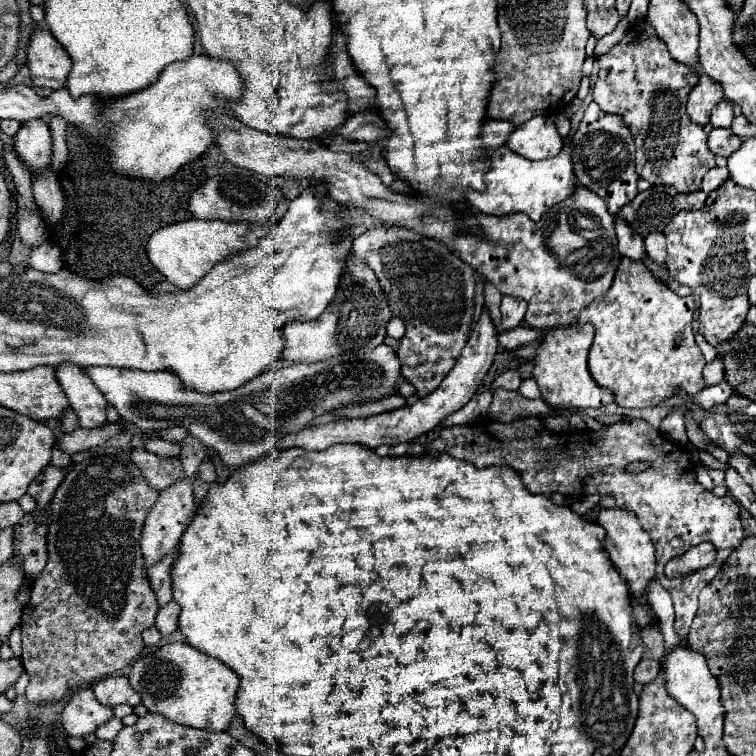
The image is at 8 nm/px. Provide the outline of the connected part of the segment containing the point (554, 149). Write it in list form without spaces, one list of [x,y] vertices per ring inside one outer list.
[[[536,116],[520,124],[510,134],[506,146],[528,160],[544,160],[562,150],[562,138],[552,118]]]

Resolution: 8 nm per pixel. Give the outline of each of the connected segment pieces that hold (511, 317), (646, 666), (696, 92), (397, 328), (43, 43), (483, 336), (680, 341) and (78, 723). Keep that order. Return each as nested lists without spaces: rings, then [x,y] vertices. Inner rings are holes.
[[[502,296],[502,304],[500,304],[500,314],[502,314],[502,322],[500,322],[500,330],[514,330],[516,326],[520,326],[524,314],[526,314],[526,302],[514,296]]]
[[[644,658],[634,670],[634,680],[640,684],[648,684],[658,676],[658,672],[660,672],[660,662],[652,658]]]
[[[706,74],[700,76],[700,82],[694,86],[694,90],[688,96],[688,116],[692,122],[706,126],[710,118],[710,110],[724,98],[722,86],[718,82],[712,82]]]
[[[392,318],[390,324],[388,324],[388,336],[394,338],[394,340],[400,340],[404,334],[406,334],[404,320],[402,318]]]
[[[36,30],[28,46],[28,68],[34,86],[60,90],[66,88],[72,58],[50,32]]]
[[[488,310],[482,312],[482,318],[478,320],[478,324],[474,326],[464,350],[460,352],[460,358],[456,362],[456,366],[448,372],[448,376],[442,380],[442,386],[436,388],[432,394],[428,394],[426,398],[420,398],[416,404],[406,404],[402,408],[396,408],[392,412],[384,412],[378,416],[370,416],[370,418],[358,418],[358,420],[348,420],[348,418],[340,418],[340,420],[332,420],[328,424],[322,426],[312,426],[312,428],[304,428],[298,430],[296,434],[286,434],[284,438],[280,438],[280,442],[276,442],[276,450],[286,450],[286,448],[304,448],[304,450],[326,450],[334,444],[342,444],[342,442],[356,442],[360,446],[366,444],[366,448],[376,450],[378,446],[386,444],[386,446],[396,446],[400,442],[406,440],[414,440],[420,434],[430,432],[434,426],[438,426],[446,416],[450,416],[452,412],[460,410],[474,394],[476,388],[480,386],[482,378],[486,376],[486,372],[490,370],[492,362],[494,362],[494,354],[498,348],[498,338],[496,338],[496,328],[492,324],[492,318],[488,314]]]
[[[622,258],[612,288],[604,294],[602,300],[592,302],[578,318],[578,324],[594,324],[596,336],[588,356],[588,370],[590,376],[596,380],[598,386],[608,388],[614,394],[614,402],[622,408],[648,408],[658,406],[666,398],[672,398],[676,390],[686,392],[688,396],[696,396],[704,390],[702,370],[704,370],[704,356],[694,342],[692,332],[692,314],[694,314],[694,300],[684,300],[676,296],[666,284],[660,284],[642,262],[632,262],[630,258]]]
[[[80,688],[68,698],[62,710],[62,726],[68,736],[84,738],[112,716],[112,708],[102,706],[90,688]]]

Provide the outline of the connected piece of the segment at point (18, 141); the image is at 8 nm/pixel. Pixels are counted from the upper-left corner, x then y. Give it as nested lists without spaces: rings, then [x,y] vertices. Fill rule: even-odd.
[[[44,120],[24,122],[18,134],[12,138],[12,144],[20,160],[30,170],[40,170],[50,166],[52,160],[52,134]]]

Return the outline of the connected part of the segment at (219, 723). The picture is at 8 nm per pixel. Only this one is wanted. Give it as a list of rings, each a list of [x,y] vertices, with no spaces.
[[[188,642],[164,644],[154,654],[136,660],[128,678],[132,688],[142,696],[142,704],[150,712],[162,714],[176,724],[224,732],[236,716],[236,672],[232,672],[220,660],[198,652]]]

